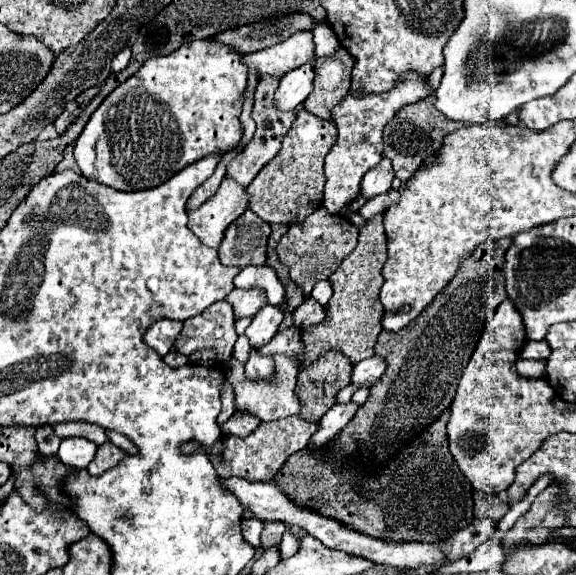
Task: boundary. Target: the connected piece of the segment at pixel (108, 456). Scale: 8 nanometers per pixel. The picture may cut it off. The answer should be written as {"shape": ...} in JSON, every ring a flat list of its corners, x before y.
{"shape":[[104,442,104,444,96,450,96,456,94,456,94,460,90,462,90,466,88,466,86,470,88,470,88,474,92,474,92,476,100,476,100,474,108,472,110,468,118,466,124,456,126,456,126,452,124,452,122,448,114,446,112,442]]}

